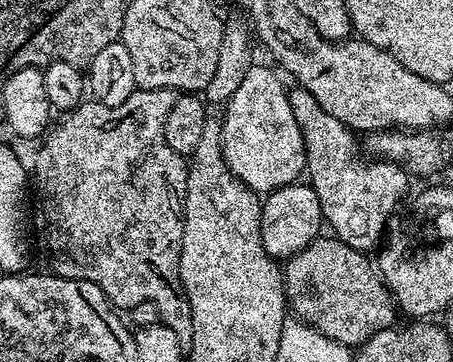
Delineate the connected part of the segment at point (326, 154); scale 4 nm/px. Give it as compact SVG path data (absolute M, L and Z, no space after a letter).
M295 86L289 92L290 104L292 105L292 113L296 113L296 125L300 125L302 136L304 137L304 149L306 150L306 169L305 174L310 175L308 178L309 186L313 187L316 197L320 197L320 209L322 210L322 218L325 226L330 227L333 234L341 241L346 243L352 249L363 253L373 252L373 247L382 239L382 234L386 231L386 222L390 219L390 214L398 207L398 202L406 195L412 183L411 176L406 174L406 170L398 167L394 163L385 161L370 161L374 163L365 163L358 156L358 147L360 151L360 143L356 140L355 132L349 127L345 127L340 121L336 121L336 117L332 117L328 113L324 113L324 109L320 109L320 105L316 101L316 97L312 97L312 93L305 91L303 87Z

